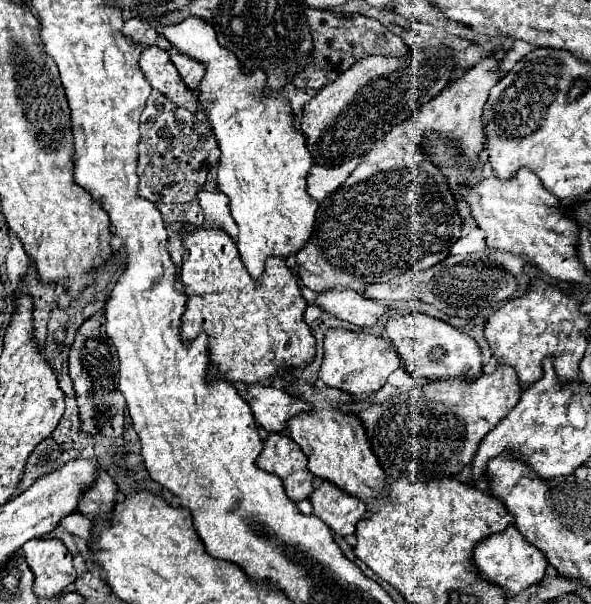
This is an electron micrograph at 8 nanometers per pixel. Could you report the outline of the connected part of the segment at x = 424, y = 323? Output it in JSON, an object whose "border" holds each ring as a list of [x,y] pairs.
{"border":[[[407,313],[389,317],[385,331],[395,345],[401,363],[411,378],[447,379],[465,377],[475,379],[481,375],[481,349],[473,337],[455,329],[453,325],[423,313]]]}

